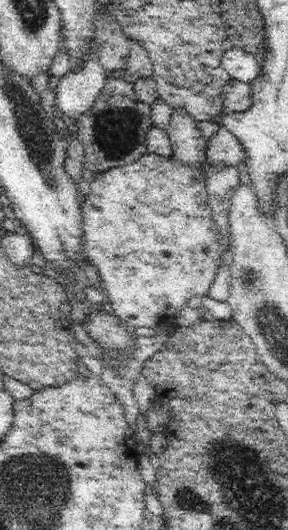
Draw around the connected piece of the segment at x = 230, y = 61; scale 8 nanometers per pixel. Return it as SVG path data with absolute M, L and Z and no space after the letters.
M234 44L222 55L221 63L231 77L247 83L260 72L258 58L252 52Z

